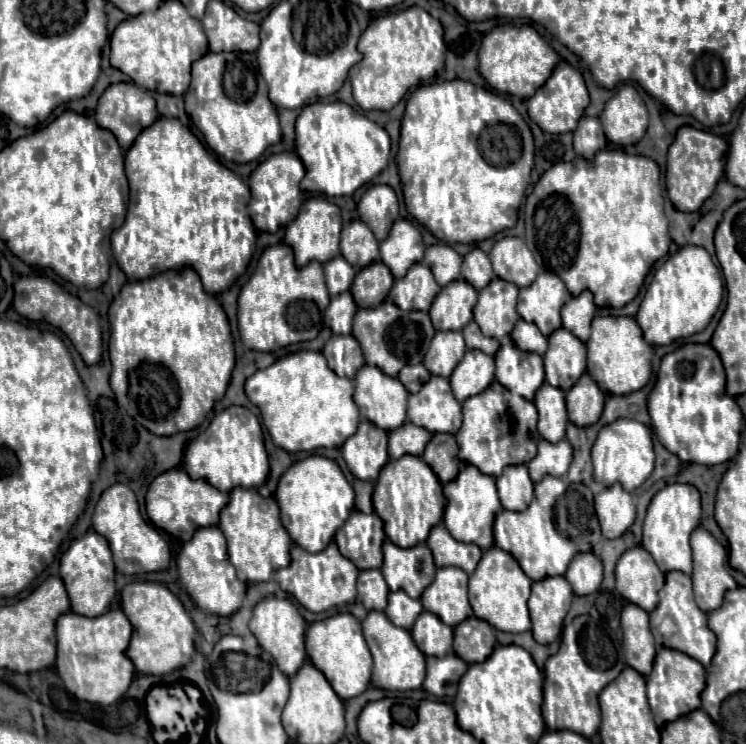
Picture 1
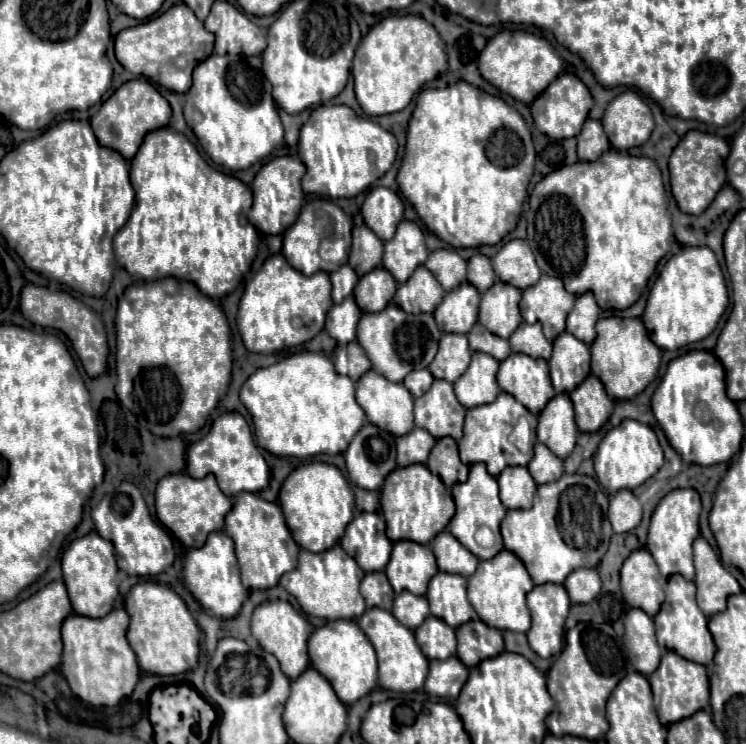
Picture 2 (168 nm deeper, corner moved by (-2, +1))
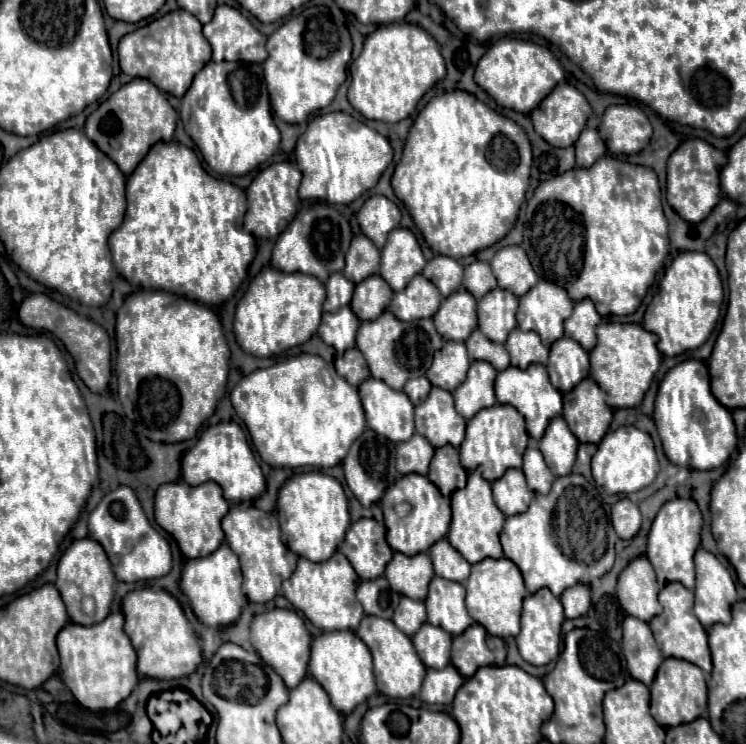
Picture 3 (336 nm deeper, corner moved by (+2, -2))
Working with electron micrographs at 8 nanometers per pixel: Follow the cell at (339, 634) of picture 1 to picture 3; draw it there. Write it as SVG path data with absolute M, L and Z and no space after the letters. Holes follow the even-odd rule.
M332 631L316 637L312 641L308 673L328 691L332 705L344 715L352 713L356 705L364 703L370 695L376 693L372 655L368 655L368 647L364 647L364 643L360 643L360 637L356 637L352 631Z

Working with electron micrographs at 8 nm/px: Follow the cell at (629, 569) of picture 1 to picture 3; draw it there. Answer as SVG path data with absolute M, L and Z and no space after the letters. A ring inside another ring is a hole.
M636 557L618 577L618 601L622 609L636 617L650 621L660 615L656 573L646 557Z

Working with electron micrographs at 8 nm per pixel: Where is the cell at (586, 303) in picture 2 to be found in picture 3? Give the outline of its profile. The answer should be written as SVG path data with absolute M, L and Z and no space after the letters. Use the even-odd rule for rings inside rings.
M584 299L574 305L572 317L564 323L564 331L570 339L576 339L586 351L592 351L596 345L596 327L602 321L602 317L596 313L594 303L590 299Z

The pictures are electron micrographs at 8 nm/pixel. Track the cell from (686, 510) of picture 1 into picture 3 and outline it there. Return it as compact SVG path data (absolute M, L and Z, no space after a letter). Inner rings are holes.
M674 499L662 505L652 523L646 551L646 557L650 559L660 585L678 581L684 587L694 589L694 553L700 547L700 531L702 515L692 499Z

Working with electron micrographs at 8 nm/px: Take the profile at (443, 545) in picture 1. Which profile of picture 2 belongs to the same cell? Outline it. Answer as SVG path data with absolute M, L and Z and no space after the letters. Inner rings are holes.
M448 530L440 532L432 542L430 548L436 556L438 568L442 572L456 572L460 576L472 576L472 572L478 566L478 558L464 548Z

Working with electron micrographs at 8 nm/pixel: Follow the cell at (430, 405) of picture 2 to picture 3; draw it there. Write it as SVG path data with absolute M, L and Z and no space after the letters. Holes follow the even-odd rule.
M432 387L428 399L416 405L416 431L424 435L432 447L460 447L466 431L466 419L456 413L450 391Z

